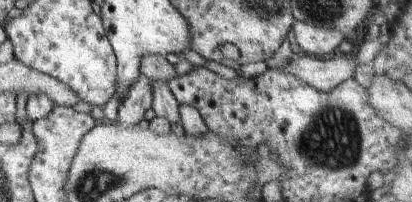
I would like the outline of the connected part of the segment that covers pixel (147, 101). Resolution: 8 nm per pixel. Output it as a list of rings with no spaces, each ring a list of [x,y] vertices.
[[[141,75],[135,84],[127,91],[117,110],[117,123],[122,126],[136,126],[144,113],[153,103],[153,85],[145,75]]]

